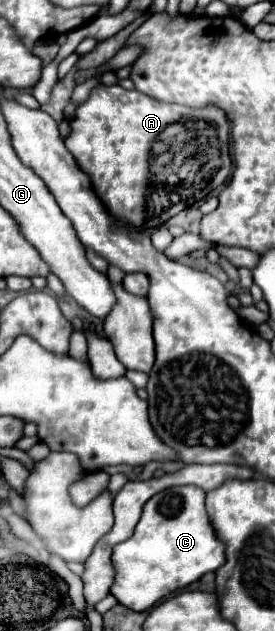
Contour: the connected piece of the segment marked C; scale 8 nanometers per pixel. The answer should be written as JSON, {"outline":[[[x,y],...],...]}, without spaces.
{"outline":[[[196,485],[172,487],[172,495],[158,493],[146,501],[134,535],[112,553],[116,569],[110,595],[134,611],[154,607],[162,597],[198,581],[204,573],[224,565],[224,545],[214,537],[214,529],[204,509],[206,493]]]}

